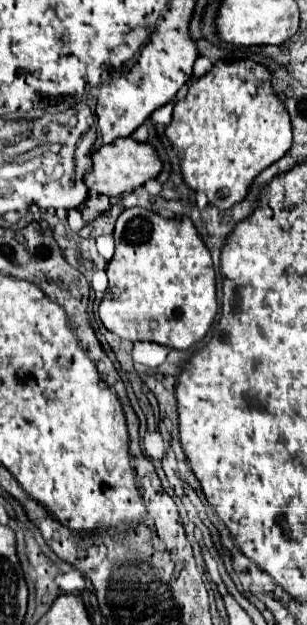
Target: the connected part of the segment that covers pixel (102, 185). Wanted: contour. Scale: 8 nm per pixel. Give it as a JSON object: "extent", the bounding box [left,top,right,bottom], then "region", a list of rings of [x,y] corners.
{"extent":[85,137,163,197],"region":[[[131,137],[117,139],[109,145],[103,145],[93,155],[93,169],[85,175],[85,185],[91,193],[119,197],[123,193],[131,193],[137,187],[141,187],[145,181],[155,179],[163,169],[163,161],[159,159],[157,151],[149,143],[139,143]]]}

